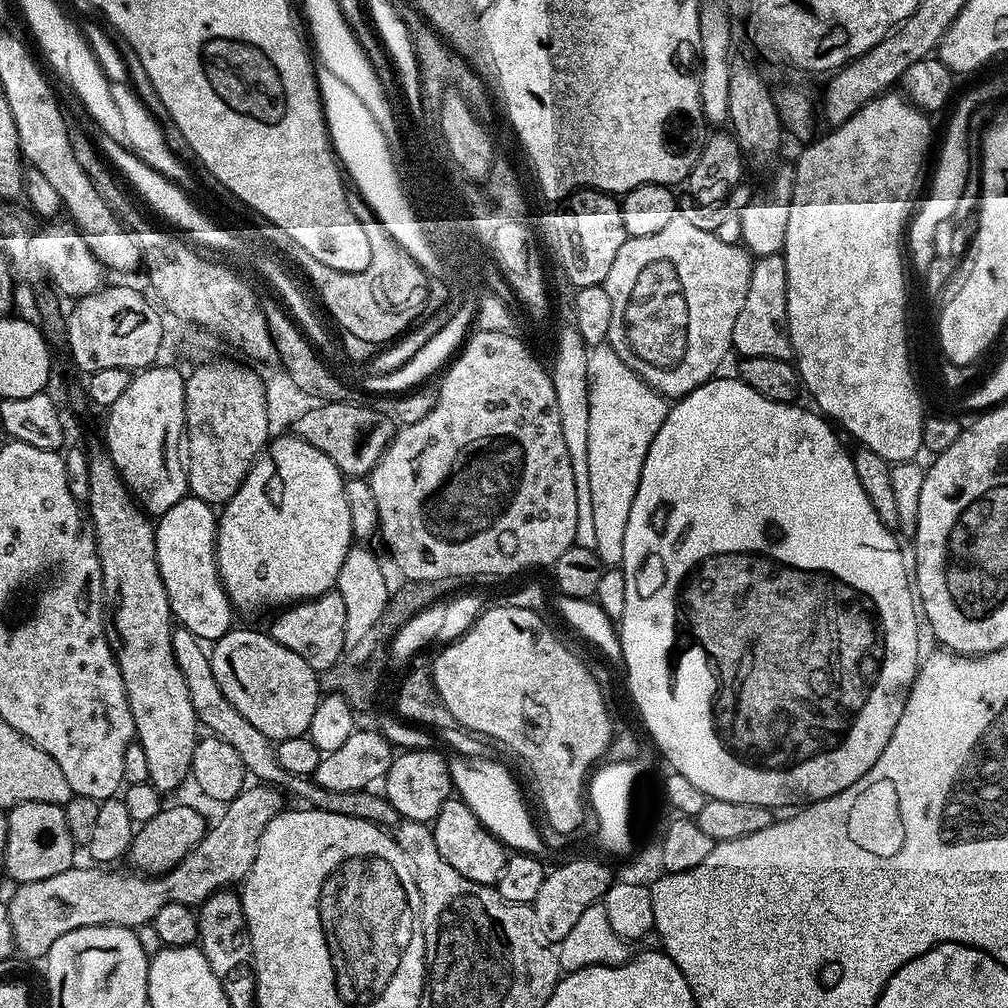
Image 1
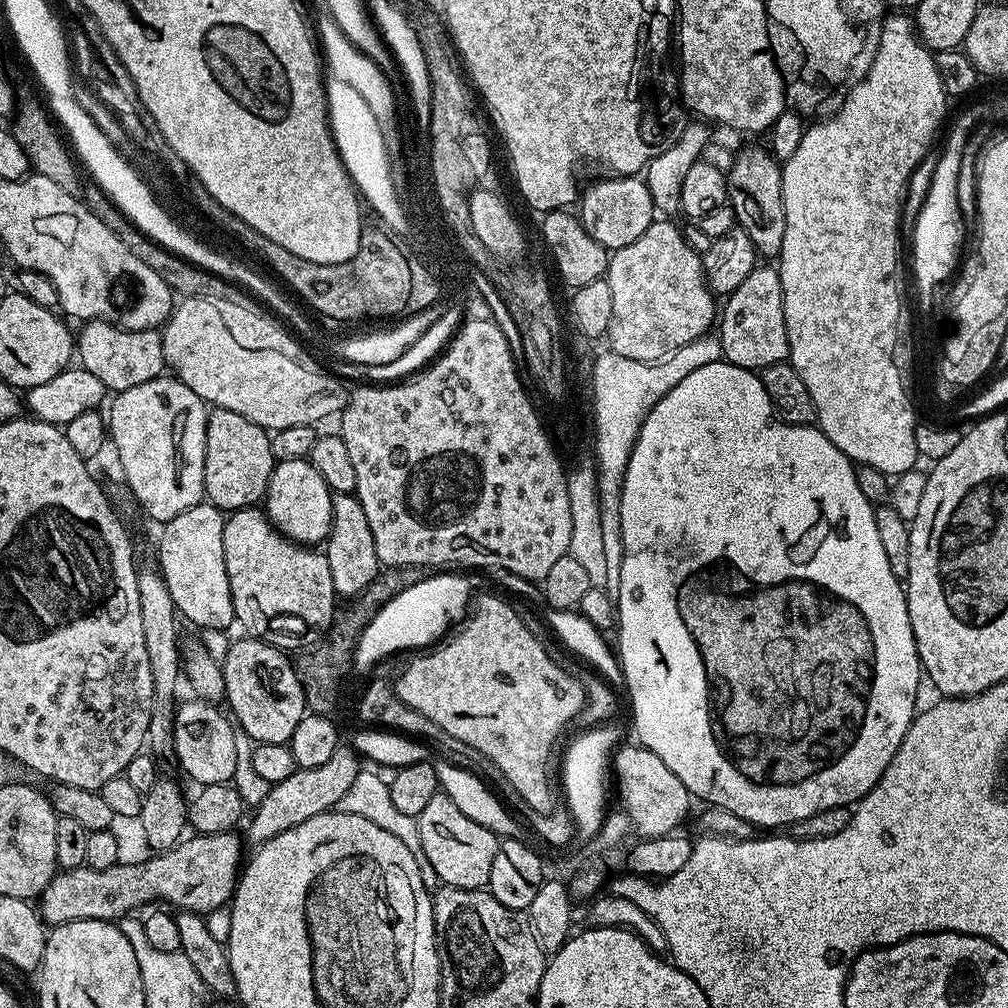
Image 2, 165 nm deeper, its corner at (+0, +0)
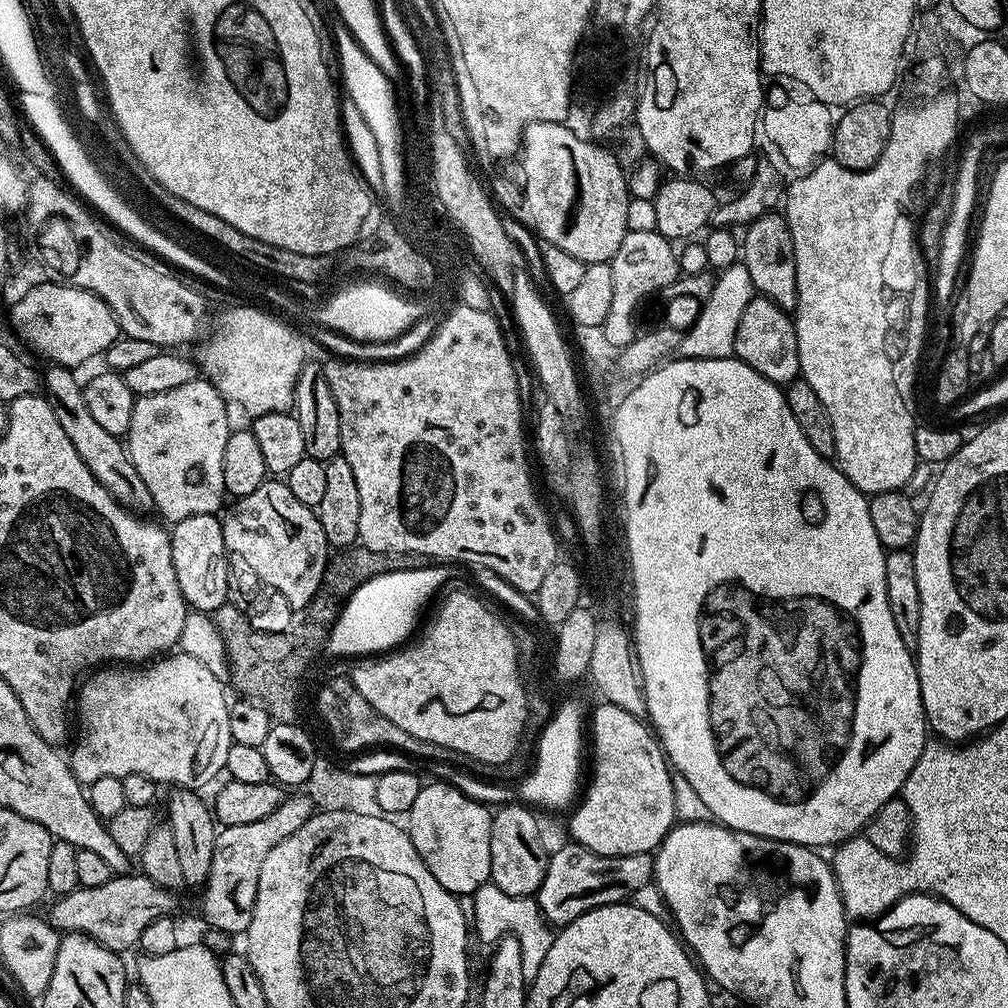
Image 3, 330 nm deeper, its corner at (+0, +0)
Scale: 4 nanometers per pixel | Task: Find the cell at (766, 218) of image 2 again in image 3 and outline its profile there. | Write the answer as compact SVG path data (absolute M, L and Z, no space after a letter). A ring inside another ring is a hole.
M779 211L766 212L743 229L742 262L750 274L753 289L759 295L770 298L784 312L795 313L798 302L798 274L794 262L794 242L788 221Z

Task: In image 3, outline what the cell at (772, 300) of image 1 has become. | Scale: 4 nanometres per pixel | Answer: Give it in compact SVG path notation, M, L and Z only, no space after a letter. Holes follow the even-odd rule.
M759 294L753 295L752 301L744 305L742 318L736 320L734 356L746 366L758 370L758 374L762 374L777 386L791 384L800 376L798 338L793 317L770 298Z

